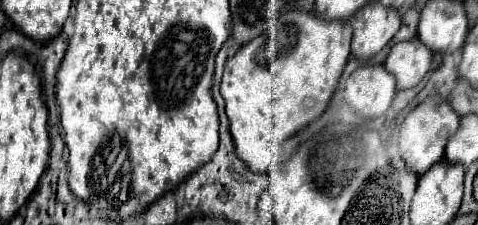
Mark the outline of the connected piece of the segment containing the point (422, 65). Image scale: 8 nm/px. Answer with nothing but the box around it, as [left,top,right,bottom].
[384,38,432,90]

